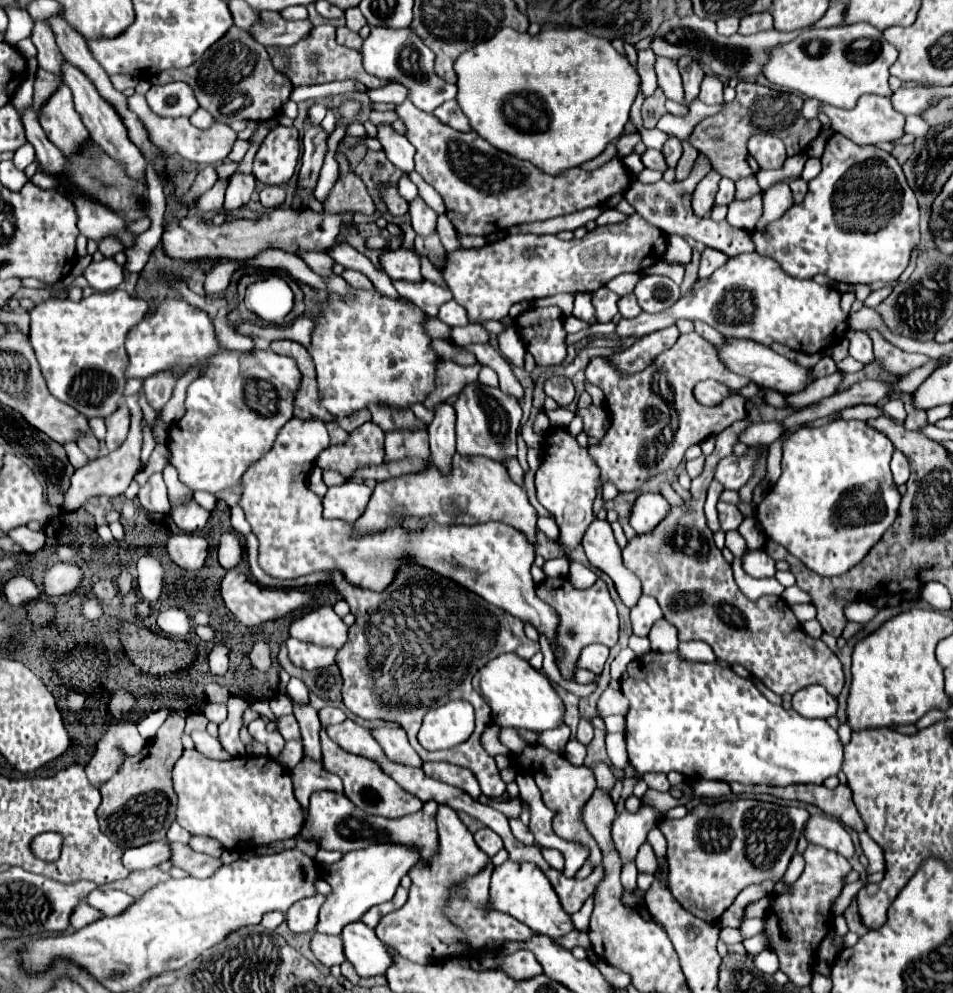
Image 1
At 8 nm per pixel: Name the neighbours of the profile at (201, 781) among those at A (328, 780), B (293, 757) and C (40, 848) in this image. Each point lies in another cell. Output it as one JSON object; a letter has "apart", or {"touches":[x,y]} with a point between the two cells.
{"A":{"touches":[293,791]},"B":{"touches":[281,764]},"C":"apart"}

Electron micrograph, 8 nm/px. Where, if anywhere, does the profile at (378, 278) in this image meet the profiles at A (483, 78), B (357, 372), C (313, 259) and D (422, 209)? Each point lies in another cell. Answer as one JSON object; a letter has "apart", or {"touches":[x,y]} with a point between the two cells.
{"A":"apart","B":{"touches":[385,293]},"C":{"touches":[329,256]},"D":"apart"}

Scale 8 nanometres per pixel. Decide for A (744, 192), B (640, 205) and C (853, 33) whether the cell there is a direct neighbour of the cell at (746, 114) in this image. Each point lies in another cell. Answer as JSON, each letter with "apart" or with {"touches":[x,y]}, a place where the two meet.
{"A":{"touches":[743,177]},"B":{"touches":[708,157]},"C":{"touches":[796,93]}}

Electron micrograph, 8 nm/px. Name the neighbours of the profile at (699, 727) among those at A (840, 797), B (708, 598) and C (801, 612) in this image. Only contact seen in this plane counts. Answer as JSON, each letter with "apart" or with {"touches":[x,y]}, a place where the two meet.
{"A":{"touches":[774,785]},"B":{"touches":[723,663]},"C":"apart"}

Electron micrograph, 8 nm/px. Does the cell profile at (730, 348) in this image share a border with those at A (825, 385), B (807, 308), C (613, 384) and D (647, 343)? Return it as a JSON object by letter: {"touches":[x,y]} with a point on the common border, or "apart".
{"A":{"touches":[799,391]},"B":{"touches":[748,339]},"C":{"touches":[728,368]},"D":"apart"}

